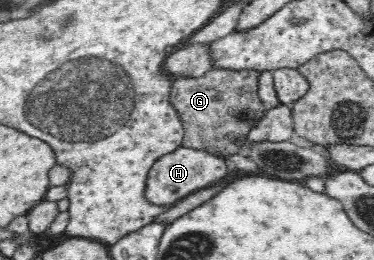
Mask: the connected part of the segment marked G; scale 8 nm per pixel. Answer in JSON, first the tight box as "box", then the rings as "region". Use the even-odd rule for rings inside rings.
{"box":[170,69,266,157],"region":[[[212,69],[200,77],[180,77],[180,79],[173,80],[170,103],[176,109],[179,119],[183,123],[185,133],[182,145],[188,149],[206,150],[211,154],[218,155],[218,157],[238,154],[239,149],[233,141],[246,139],[248,132],[266,113],[257,90],[258,76],[259,72],[255,69],[238,71]]]}

